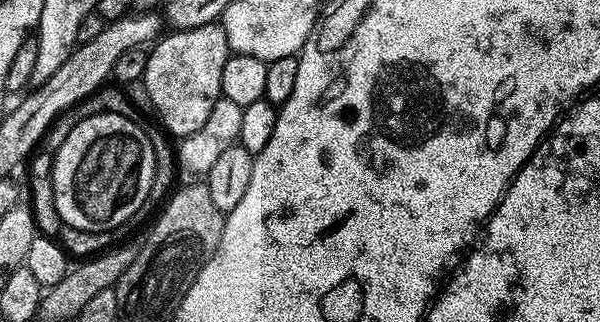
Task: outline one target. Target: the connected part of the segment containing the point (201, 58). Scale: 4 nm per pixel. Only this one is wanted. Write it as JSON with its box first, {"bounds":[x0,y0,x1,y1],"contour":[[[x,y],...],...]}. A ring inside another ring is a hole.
{"bounds":[144,22,231,137],"contour":[[[220,22],[199,25],[195,29],[170,30],[152,44],[144,81],[151,105],[160,126],[170,136],[180,137],[195,133],[207,121],[215,101],[221,98],[223,65],[231,54],[227,45],[227,33]]]}

